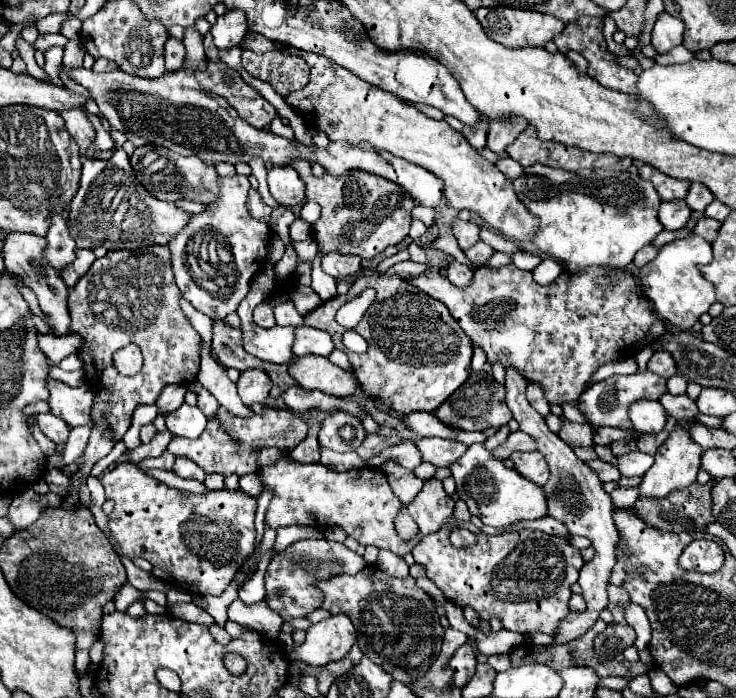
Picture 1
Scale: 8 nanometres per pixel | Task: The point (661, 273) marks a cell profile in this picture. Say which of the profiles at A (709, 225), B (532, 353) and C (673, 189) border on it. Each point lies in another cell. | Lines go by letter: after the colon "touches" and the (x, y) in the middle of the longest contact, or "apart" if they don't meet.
A: touches (702, 238)
B: touches (654, 311)
C: apart

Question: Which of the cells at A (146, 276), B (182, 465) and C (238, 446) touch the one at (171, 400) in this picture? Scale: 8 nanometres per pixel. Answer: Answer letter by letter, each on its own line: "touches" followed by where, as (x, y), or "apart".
A: touches (165, 387)
B: apart
C: apart

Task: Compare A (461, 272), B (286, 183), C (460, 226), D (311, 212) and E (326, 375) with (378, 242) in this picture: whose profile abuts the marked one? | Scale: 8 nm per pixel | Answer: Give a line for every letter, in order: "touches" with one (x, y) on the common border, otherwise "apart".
A: apart
B: touches (300, 178)
C: apart
D: touches (320, 209)
E: apart

